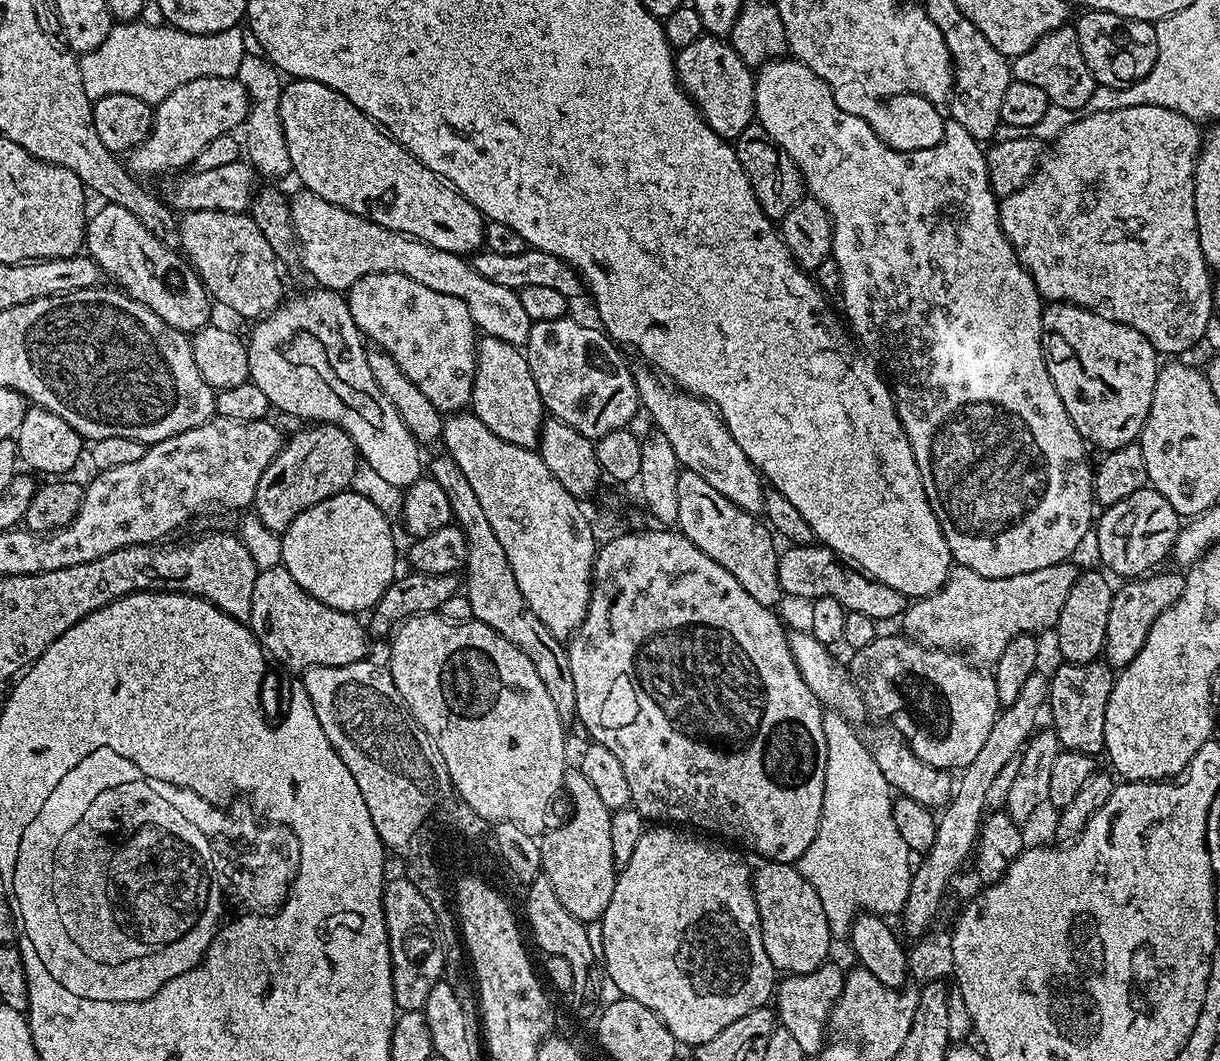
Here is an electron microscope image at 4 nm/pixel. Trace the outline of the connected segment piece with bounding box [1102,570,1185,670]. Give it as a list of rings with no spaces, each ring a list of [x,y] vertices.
[[[1153,571],[1143,578],[1132,578],[1121,588],[1117,587],[1110,602],[1110,619],[1106,622],[1106,642],[1102,653],[1109,668],[1119,670],[1126,667],[1134,658],[1138,658],[1138,650],[1146,642],[1146,634],[1150,634],[1150,626],[1174,602],[1180,600],[1184,589],[1185,573]]]

